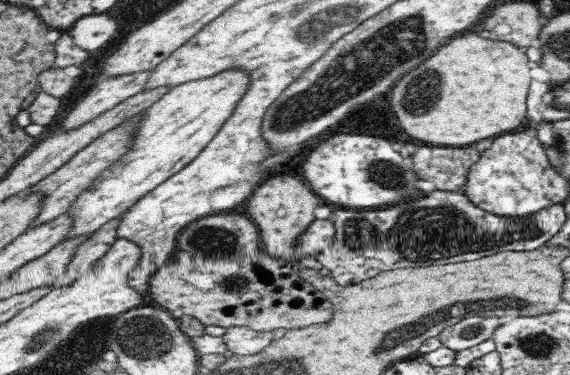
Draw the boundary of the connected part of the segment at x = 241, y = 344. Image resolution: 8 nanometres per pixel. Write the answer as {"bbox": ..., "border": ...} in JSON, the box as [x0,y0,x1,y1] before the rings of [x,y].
{"bbox":[222,326,285,355],"border":[[[232,326],[226,328],[222,337],[227,350],[234,355],[255,355],[265,350],[274,340],[285,336],[285,329],[260,332],[250,327]]]}

